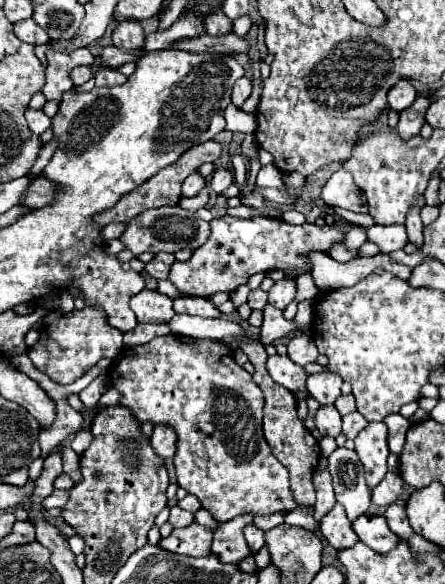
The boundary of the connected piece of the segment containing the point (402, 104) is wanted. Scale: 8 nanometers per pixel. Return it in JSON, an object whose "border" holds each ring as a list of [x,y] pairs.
{"border":[[[408,80],[396,82],[388,92],[388,106],[390,110],[396,110],[396,112],[402,112],[404,108],[408,108],[414,100],[416,100],[416,90]]]}

